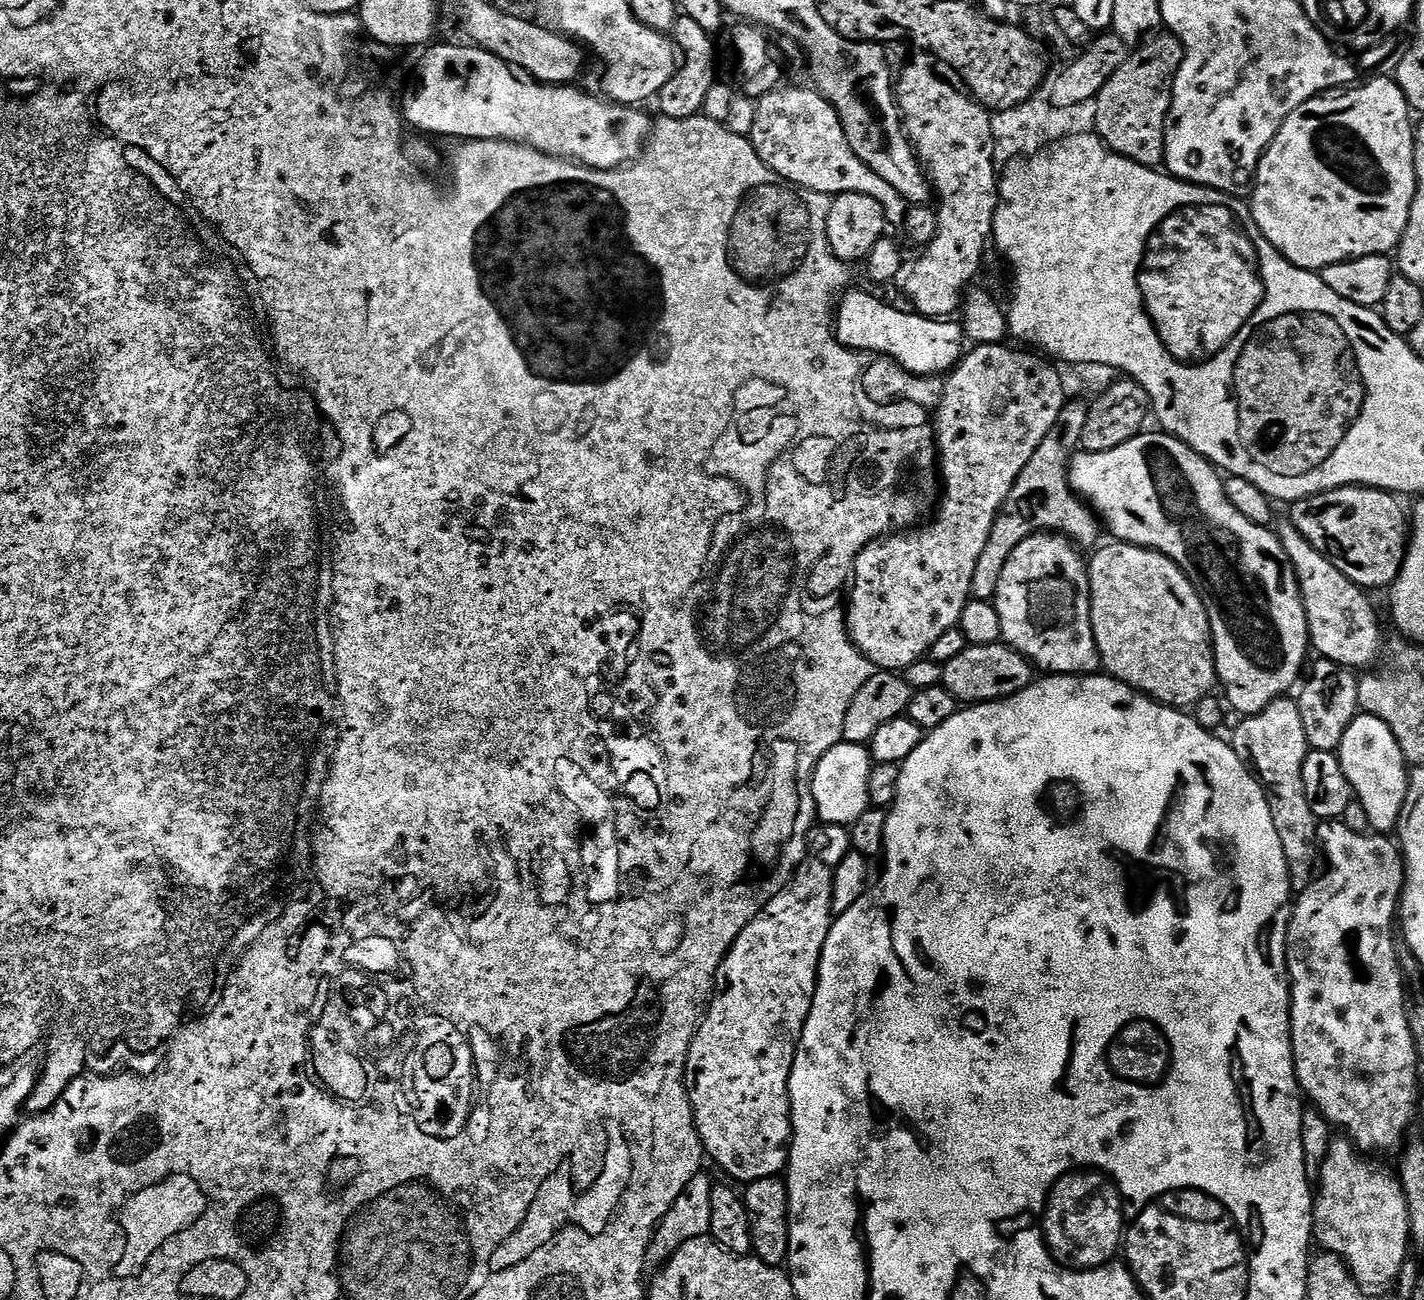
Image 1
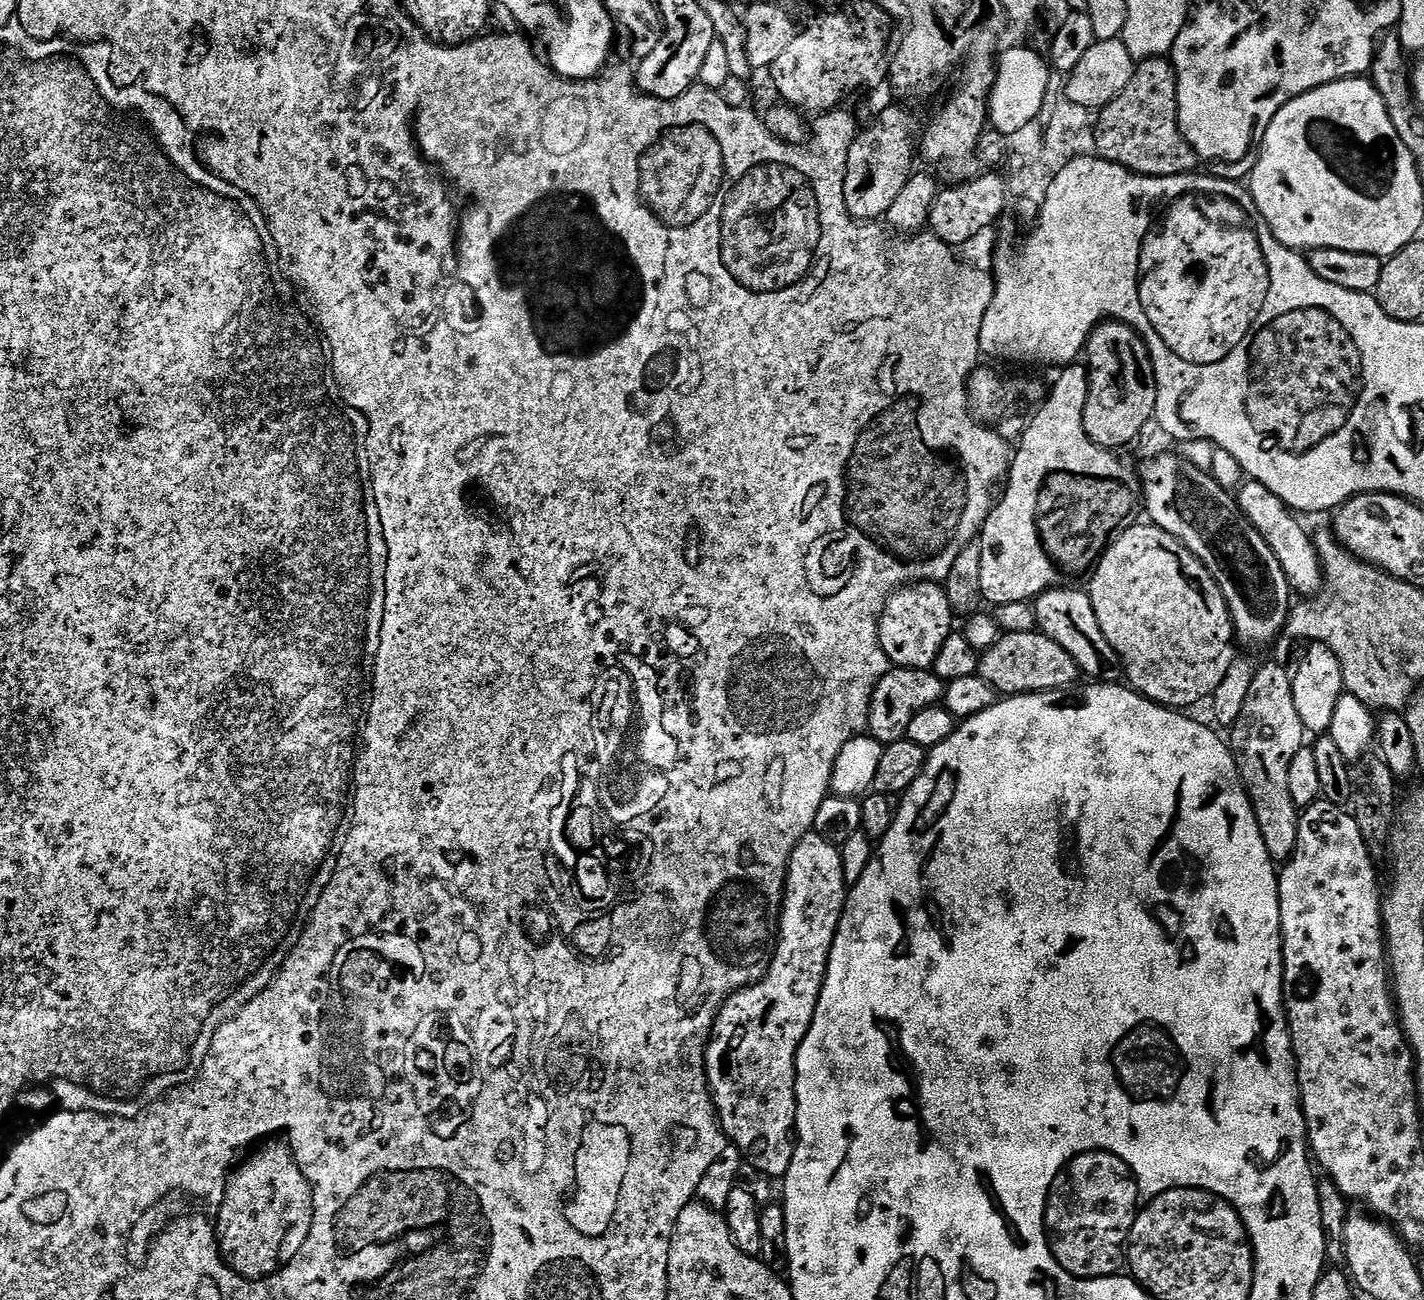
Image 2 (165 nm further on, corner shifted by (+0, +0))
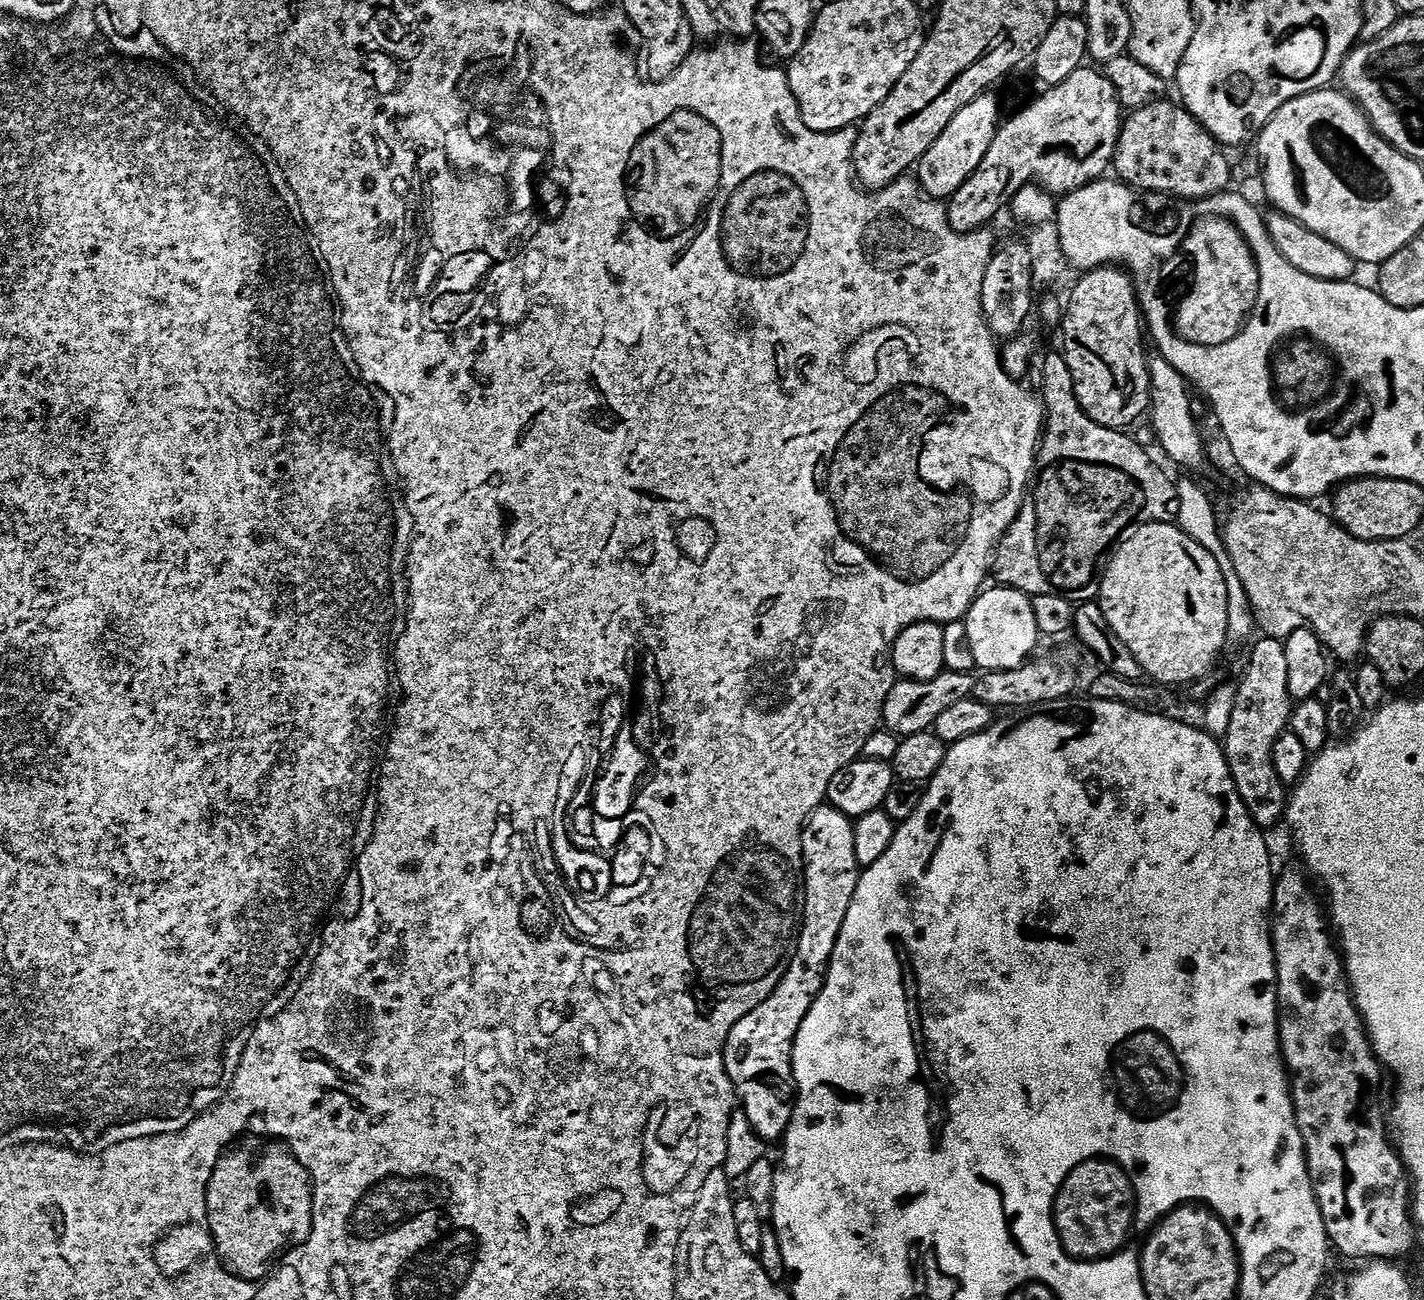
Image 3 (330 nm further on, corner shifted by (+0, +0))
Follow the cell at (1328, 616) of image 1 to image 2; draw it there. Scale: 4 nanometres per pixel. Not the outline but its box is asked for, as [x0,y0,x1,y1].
[1235,479,1322,598]

